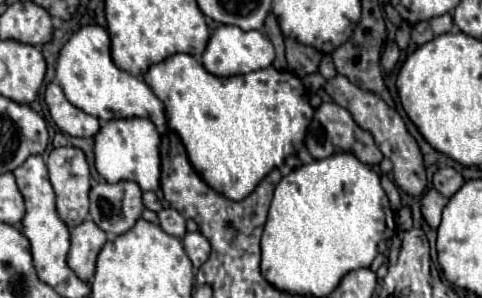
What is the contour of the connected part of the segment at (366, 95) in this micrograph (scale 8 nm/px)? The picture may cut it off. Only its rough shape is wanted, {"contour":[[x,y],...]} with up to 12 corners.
{"contour":[[340,74],[324,84],[336,104],[394,164],[394,182],[420,198],[432,230],[446,200],[404,120],[376,92]]}

